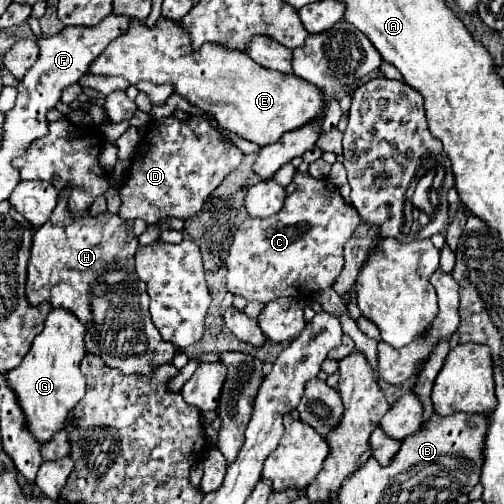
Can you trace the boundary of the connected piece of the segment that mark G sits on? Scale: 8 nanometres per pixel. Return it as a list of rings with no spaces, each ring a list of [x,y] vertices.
[[[54,307],[48,313],[44,321],[44,329],[34,339],[32,349],[24,357],[22,365],[6,375],[8,385],[16,389],[16,397],[18,403],[22,403],[26,423],[38,443],[50,441],[50,437],[64,427],[70,409],[86,393],[86,381],[80,373],[80,361],[86,355],[84,335],[86,335],[86,325],[80,323],[72,311],[64,307]]]

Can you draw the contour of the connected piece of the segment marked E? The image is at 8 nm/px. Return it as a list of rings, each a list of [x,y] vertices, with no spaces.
[[[130,17],[128,29],[122,35],[118,35],[114,41],[110,41],[110,45],[98,57],[98,61],[90,65],[90,73],[120,75],[128,79],[132,85],[136,85],[138,81],[150,81],[156,85],[170,83],[174,85],[176,95],[184,97],[194,107],[212,115],[224,131],[232,131],[248,141],[258,143],[260,147],[278,141],[284,133],[294,131],[312,119],[320,119],[324,109],[320,89],[310,85],[308,81],[302,81],[296,75],[284,75],[272,69],[262,69],[262,65],[256,65],[248,57],[248,53],[242,53],[238,49],[228,49],[218,43],[204,43],[200,51],[194,51],[190,33],[182,25],[178,25],[178,21],[166,19],[166,17],[160,17],[154,27],[148,27],[144,21]]]

